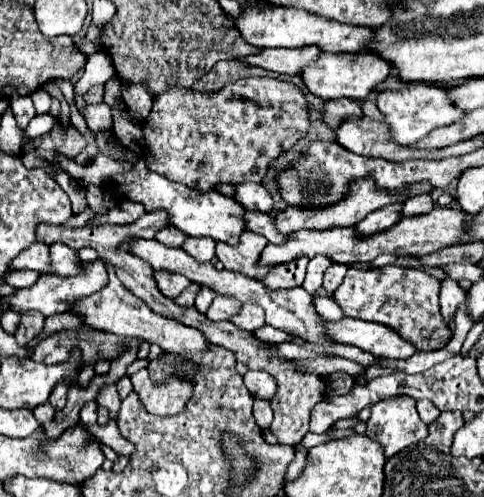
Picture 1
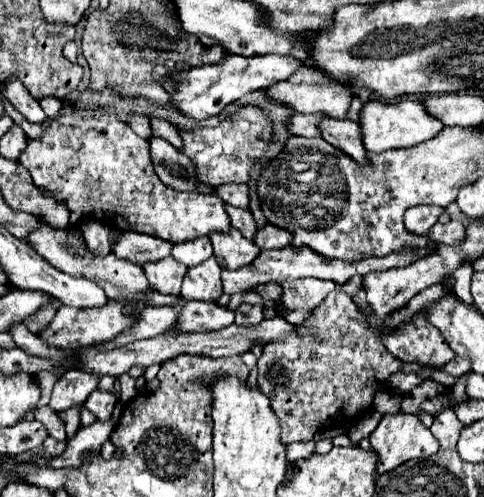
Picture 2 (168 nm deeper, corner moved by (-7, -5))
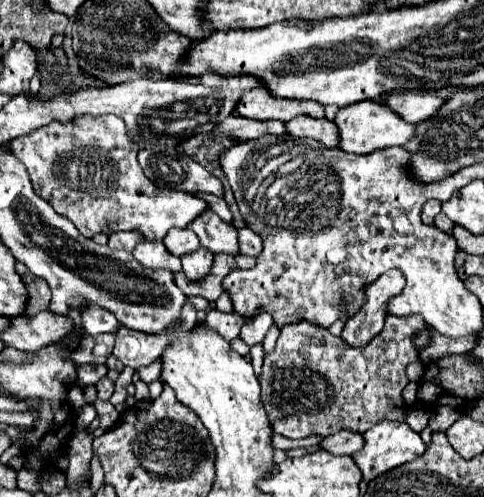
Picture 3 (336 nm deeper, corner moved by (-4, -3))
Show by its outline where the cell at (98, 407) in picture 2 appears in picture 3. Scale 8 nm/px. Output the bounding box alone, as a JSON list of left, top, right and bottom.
[97,377,115,401]

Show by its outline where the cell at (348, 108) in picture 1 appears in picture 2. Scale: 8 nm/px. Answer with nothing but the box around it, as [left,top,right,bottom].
[290,113,324,137]

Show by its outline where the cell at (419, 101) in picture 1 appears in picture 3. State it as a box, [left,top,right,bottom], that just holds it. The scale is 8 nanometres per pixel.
[333,101,413,155]

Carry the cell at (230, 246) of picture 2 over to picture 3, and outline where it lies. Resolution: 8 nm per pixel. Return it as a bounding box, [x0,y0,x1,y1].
[189,209,237,255]

